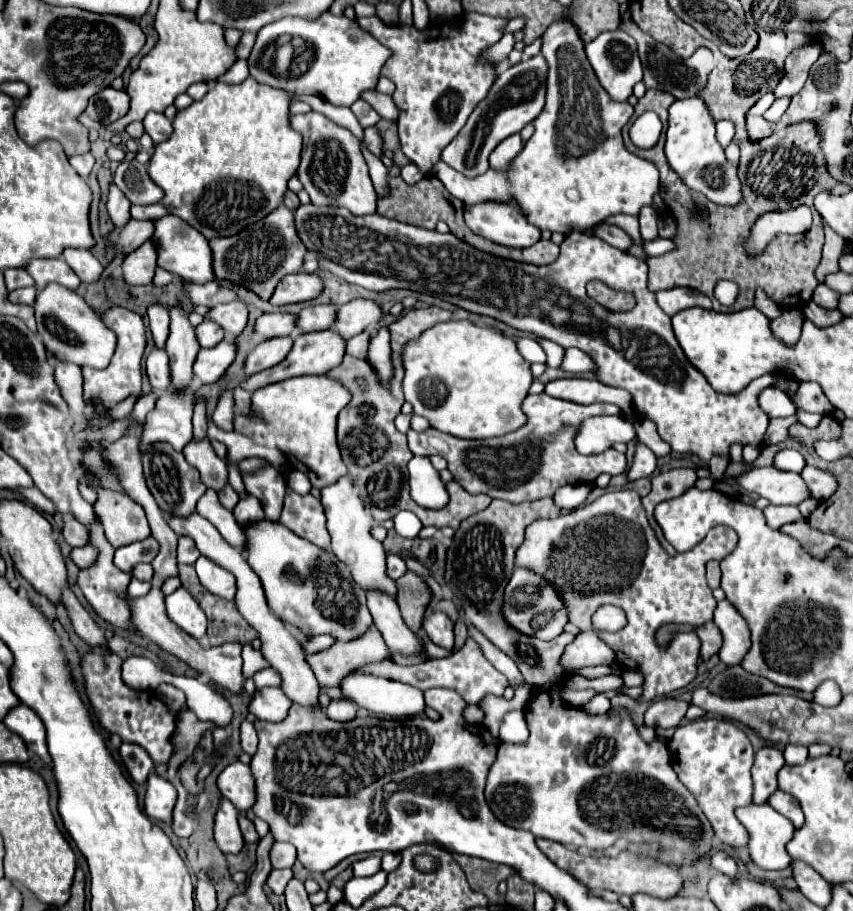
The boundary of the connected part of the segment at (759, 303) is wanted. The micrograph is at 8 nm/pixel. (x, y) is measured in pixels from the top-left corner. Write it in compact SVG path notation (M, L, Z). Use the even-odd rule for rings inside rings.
M756 289L756 301L754 301L754 303L756 303L756 307L758 307L768 319L776 319L776 317L780 315L780 309L782 309L782 307L780 307L776 301L772 301L762 289Z

